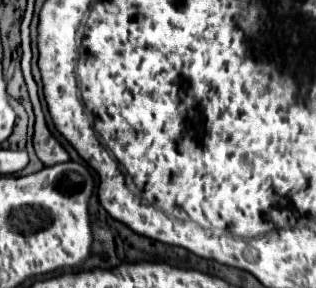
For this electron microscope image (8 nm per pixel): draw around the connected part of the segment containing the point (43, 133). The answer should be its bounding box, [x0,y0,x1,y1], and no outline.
[27,78,69,166]

